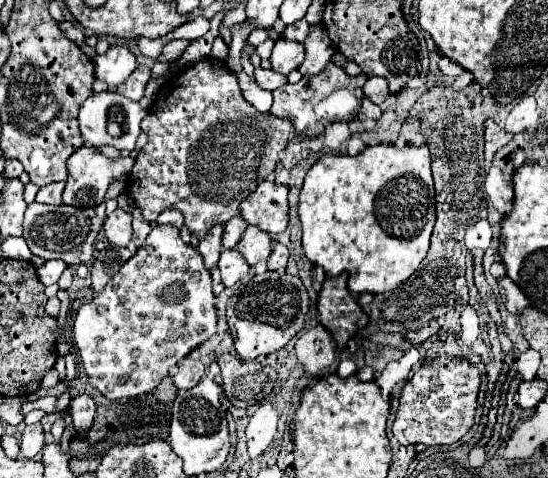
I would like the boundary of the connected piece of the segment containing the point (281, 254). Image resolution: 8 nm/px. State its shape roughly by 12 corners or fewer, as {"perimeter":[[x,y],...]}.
{"perimeter":[[274,244],[268,258],[268,270],[284,270],[288,248]]}

